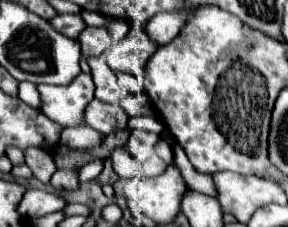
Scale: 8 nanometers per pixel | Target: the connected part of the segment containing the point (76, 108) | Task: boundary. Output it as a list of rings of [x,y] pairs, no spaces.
[[[79,74],[71,84],[67,86],[37,86],[41,92],[41,112],[59,122],[61,126],[81,126],[83,110],[93,100],[95,84],[89,74]]]

